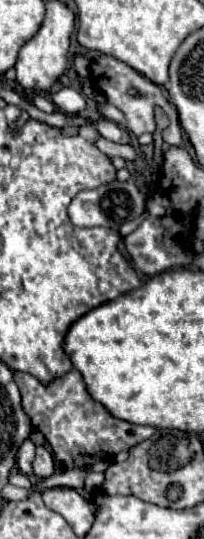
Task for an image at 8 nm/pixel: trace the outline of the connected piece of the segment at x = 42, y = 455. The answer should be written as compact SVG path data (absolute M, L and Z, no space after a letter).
M36 447L36 457L32 461L32 471L36 477L44 479L44 477L50 477L56 467L54 467L54 459L52 459L52 453L46 449L46 447Z

